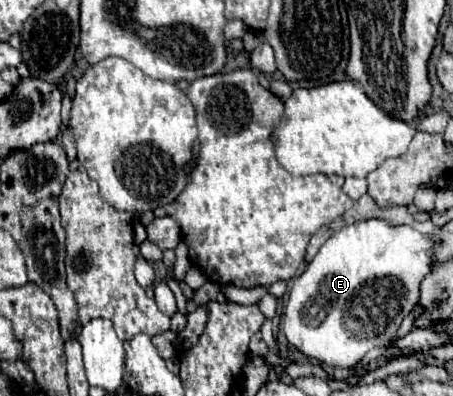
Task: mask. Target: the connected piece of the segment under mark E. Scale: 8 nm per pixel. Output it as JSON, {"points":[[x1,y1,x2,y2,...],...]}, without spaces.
{"points":[[381,219,359,221,333,233,317,251,303,275,293,281,283,317,287,341,311,359,329,367,353,367,367,351,395,337,399,323,419,301,419,283,431,271,433,243,409,225,389,225]]}

